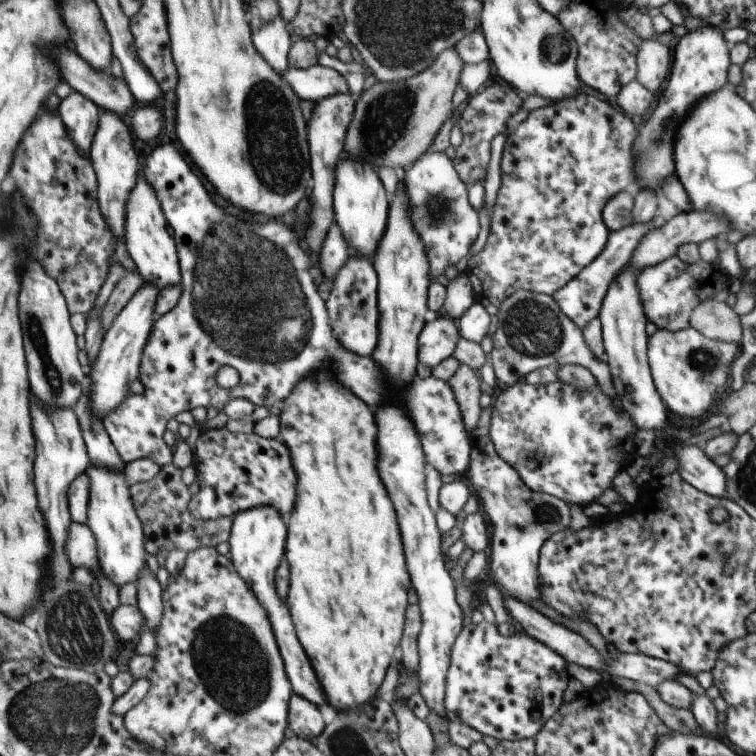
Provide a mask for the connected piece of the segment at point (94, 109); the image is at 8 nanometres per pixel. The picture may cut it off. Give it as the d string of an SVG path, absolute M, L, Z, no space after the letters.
M73 90L71 96L63 100L59 112L63 114L63 120L75 144L81 148L81 152L89 154L93 150L95 136L99 132L101 114L103 114L101 106L91 98Z

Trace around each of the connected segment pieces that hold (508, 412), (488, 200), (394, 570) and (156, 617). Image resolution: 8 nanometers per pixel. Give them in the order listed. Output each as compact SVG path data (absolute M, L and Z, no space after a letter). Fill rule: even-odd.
M519 380L515 386L505 388L493 402L493 414L489 424L489 436L495 446L497 456L517 470L525 486L533 492L543 492L563 500L565 504L577 504L581 508L597 502L597 498L607 492L611 478L617 474L625 460L635 456L635 444L629 436L633 432L633 420L621 406L609 398L599 384L589 390L579 390L575 386L553 382L547 386L531 386Z
M495 134L493 140L489 142L489 162L485 170L485 182L483 182L483 202L487 208L487 214L493 212L493 206L497 202L497 192L501 188L501 152L505 148L507 136L505 134Z
M321 372L315 374L315 378L303 378L303 382L299 382L299 390L295 388L295 392L283 402L281 406L281 442L291 446L291 450L295 450L295 468L299 470L299 506L295 506L295 514L291 516L289 522L289 542L287 542L287 560L291 564L291 594L287 604L291 606L291 614L295 618L295 626L299 630L299 642L303 642L303 650L307 650L307 658L311 658L311 662L315 662L315 674L319 674L319 682L323 682L323 692L327 694L329 706L337 708L337 712L345 712L345 710L363 710L363 706L371 704L373 694L377 692L387 666L391 662L391 654L399 644L401 638L401 628L403 626L403 612L407 606L407 592L409 592L409 570L407 570L407 562L403 558L403 542L397 530L397 522L395 522L395 512L393 512L393 504L377 476L377 452L375 452L375 420L373 420L373 412L369 410L369 406L365 406L357 396L353 396L347 388L343 388L339 382L335 382L333 374Z
M151 560L151 564L145 566L145 570L139 578L139 608L143 610L143 614L147 618L147 626L151 626L155 632L159 630L163 614L165 614L163 594L165 594L165 590L161 588L161 582L155 576L155 566Z

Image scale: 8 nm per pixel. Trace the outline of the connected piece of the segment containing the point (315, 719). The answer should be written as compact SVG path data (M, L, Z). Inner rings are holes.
M295 694L291 700L291 730L297 736L307 738L307 740L319 738L319 734L323 734L325 730L325 724L317 706L301 698L299 694Z

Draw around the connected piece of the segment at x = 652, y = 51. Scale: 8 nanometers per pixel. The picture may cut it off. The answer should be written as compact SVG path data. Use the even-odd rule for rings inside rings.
M643 40L643 46L637 54L635 82L639 82L643 88L647 88L653 94L661 88L663 80L669 76L669 70L671 70L669 48L653 40Z

